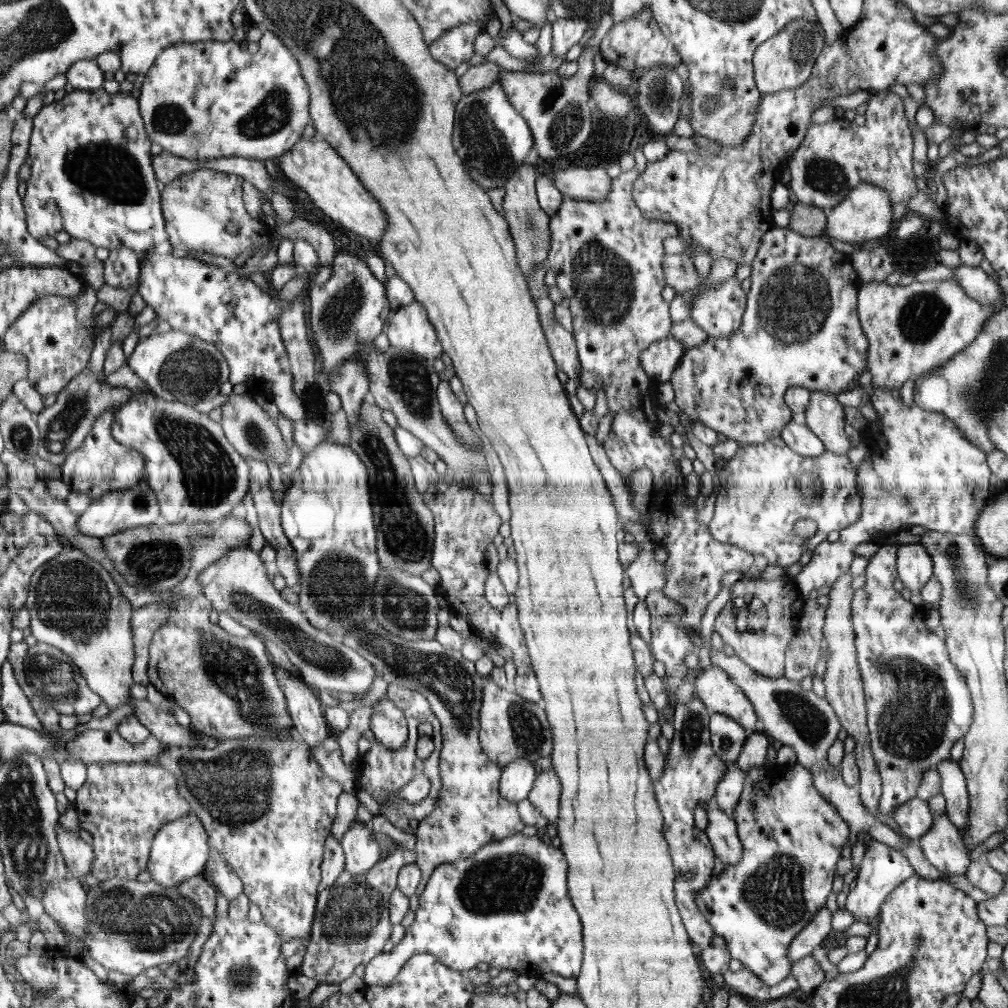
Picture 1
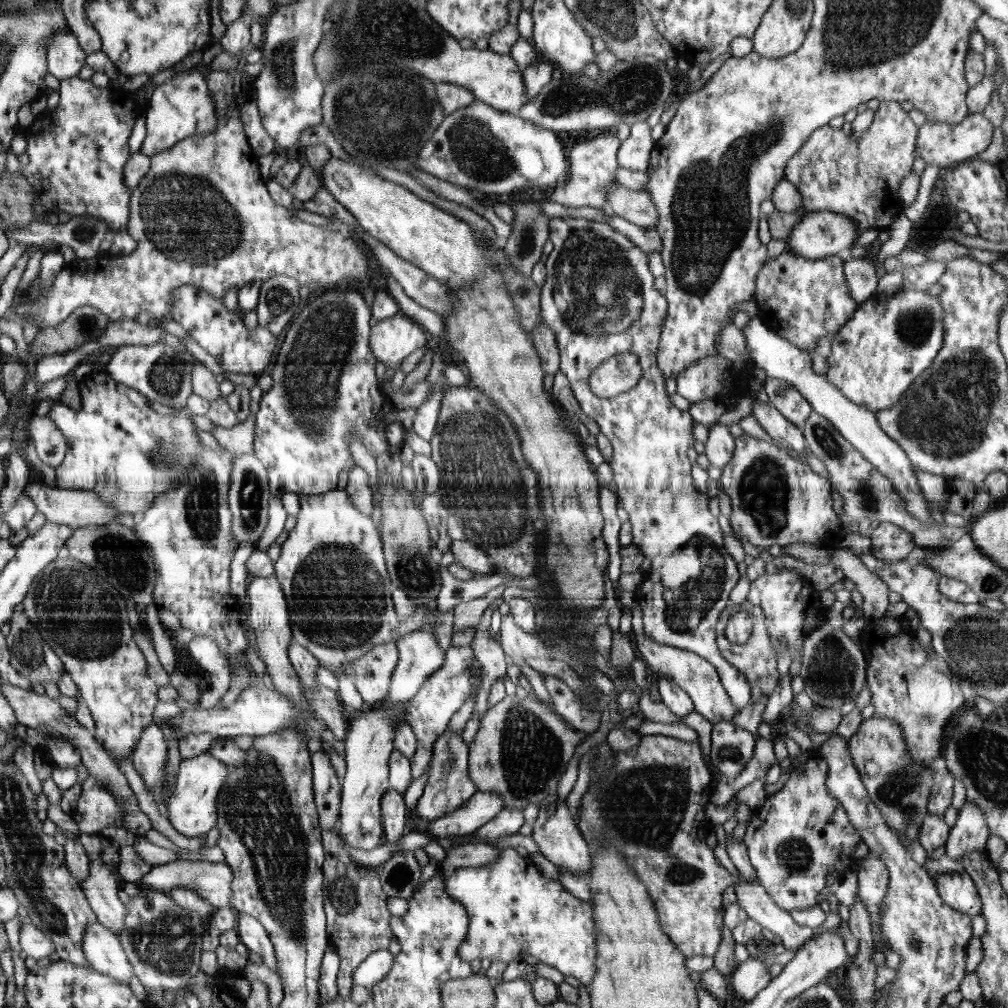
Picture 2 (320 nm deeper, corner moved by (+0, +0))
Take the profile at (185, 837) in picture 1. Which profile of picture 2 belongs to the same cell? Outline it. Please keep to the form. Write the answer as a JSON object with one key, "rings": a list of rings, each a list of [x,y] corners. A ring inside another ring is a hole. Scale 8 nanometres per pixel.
{"rings":[[[208,753],[181,759],[168,805],[172,826],[184,836],[206,835],[216,825],[216,797],[229,776],[229,765]]]}

